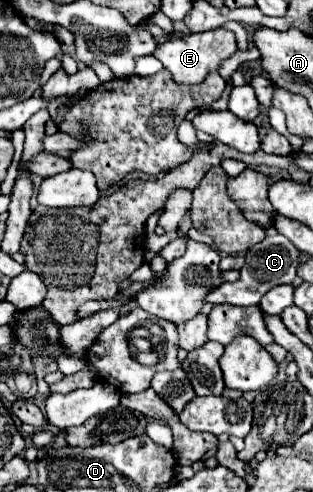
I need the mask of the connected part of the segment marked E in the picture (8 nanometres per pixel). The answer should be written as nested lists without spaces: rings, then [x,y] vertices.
[[[218,26],[208,32],[200,34],[188,34],[184,38],[172,38],[164,46],[158,46],[154,50],[154,56],[164,64],[164,68],[174,76],[178,84],[198,84],[202,82],[210,72],[218,72],[220,64],[228,60],[236,52],[236,40],[234,32]]]

